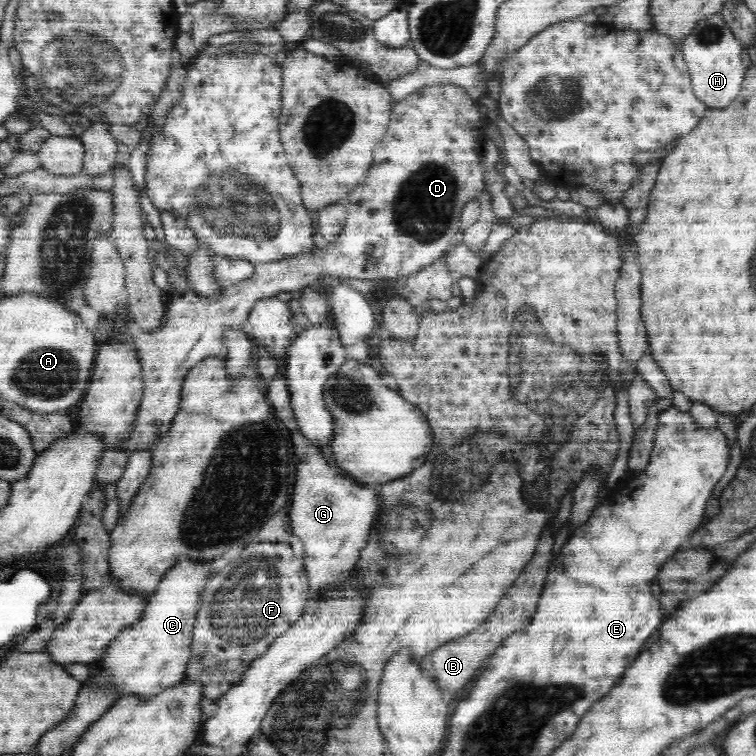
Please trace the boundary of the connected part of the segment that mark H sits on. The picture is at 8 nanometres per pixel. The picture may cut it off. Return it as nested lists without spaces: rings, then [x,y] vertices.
[[[721,13],[710,14],[698,21],[680,47],[694,94],[710,109],[730,106],[742,90],[747,68],[742,65],[742,43],[733,35]]]

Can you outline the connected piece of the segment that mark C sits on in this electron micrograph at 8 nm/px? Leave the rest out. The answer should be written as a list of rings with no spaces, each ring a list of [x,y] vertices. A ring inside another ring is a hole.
[[[180,558],[176,568],[172,568],[158,584],[142,620],[121,632],[122,636],[117,636],[99,658],[97,664],[105,664],[105,671],[113,676],[113,684],[117,684],[118,701],[127,693],[133,693],[134,697],[154,697],[182,680],[191,657],[196,610],[201,604],[202,590],[205,591],[213,575],[212,563]]]

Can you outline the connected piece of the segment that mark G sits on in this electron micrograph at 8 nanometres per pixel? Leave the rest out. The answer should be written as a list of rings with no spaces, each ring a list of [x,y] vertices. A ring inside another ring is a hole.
[[[278,367],[275,377],[267,384],[266,398],[275,416],[290,431],[292,447],[295,449],[296,488],[289,516],[293,534],[303,541],[303,565],[309,580],[309,596],[312,598],[326,592],[328,585],[338,584],[348,573],[353,572],[370,534],[373,534],[383,506],[379,487],[362,486],[354,482],[337,467],[330,466],[320,449],[310,445],[310,441],[300,435],[286,378],[287,367]]]

